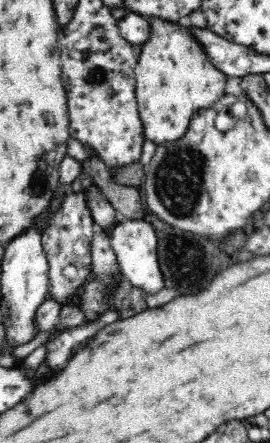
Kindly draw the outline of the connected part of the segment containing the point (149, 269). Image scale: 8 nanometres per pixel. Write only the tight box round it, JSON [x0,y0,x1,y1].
[110,220,165,294]

